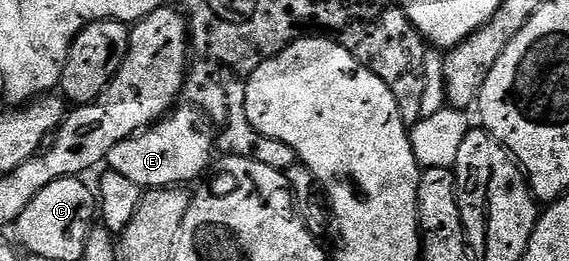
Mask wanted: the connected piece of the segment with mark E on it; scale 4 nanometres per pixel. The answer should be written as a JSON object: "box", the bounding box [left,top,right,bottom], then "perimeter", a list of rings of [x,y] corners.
{"box":[107,106,215,189],"perimeter":[[[178,106],[152,127],[115,145],[107,160],[108,170],[123,173],[123,177],[135,181],[142,189],[180,187],[199,178],[215,156],[215,136],[209,120],[196,107],[184,106]]]}

